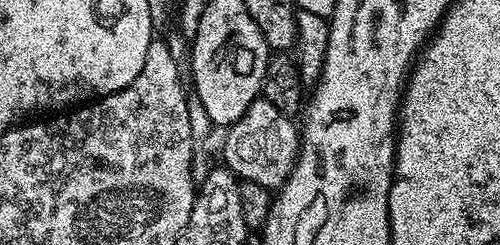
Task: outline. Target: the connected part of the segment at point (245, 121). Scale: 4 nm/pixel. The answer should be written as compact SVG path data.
M265 98L255 99L249 109L243 110L243 116L233 126L226 128L224 135L227 136L223 139L222 166L230 169L244 183L256 183L268 189L278 189L295 168L295 159L299 155L300 128L292 116L281 113L281 109L274 107Z

